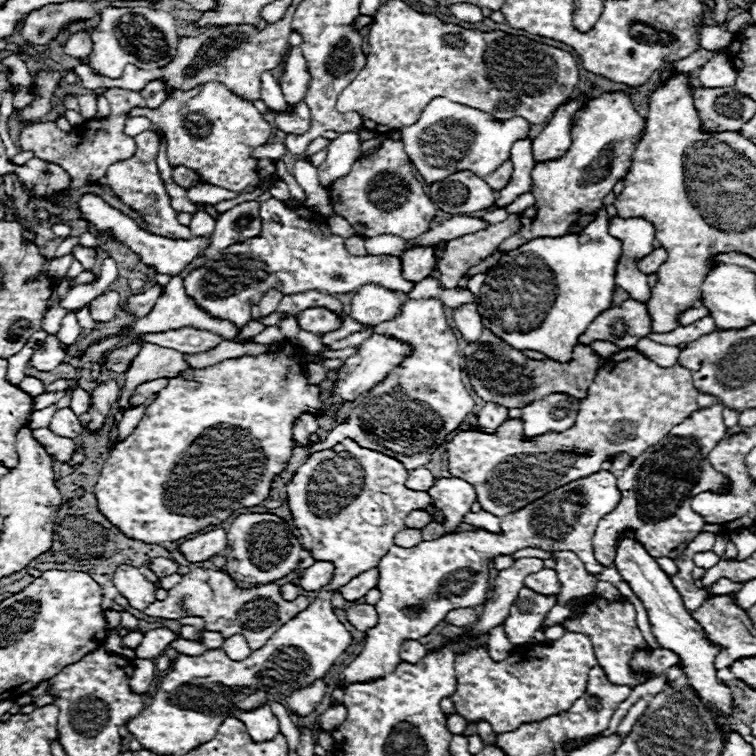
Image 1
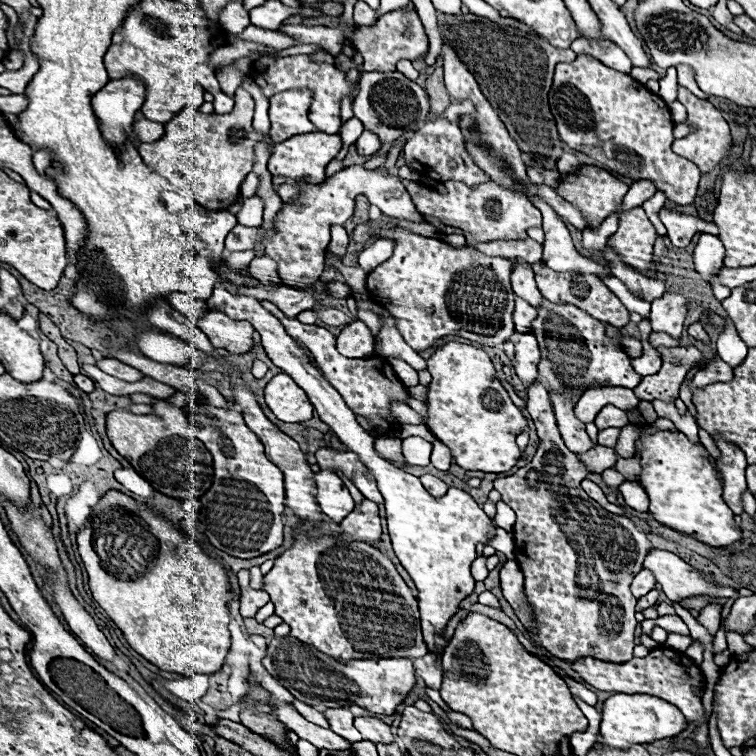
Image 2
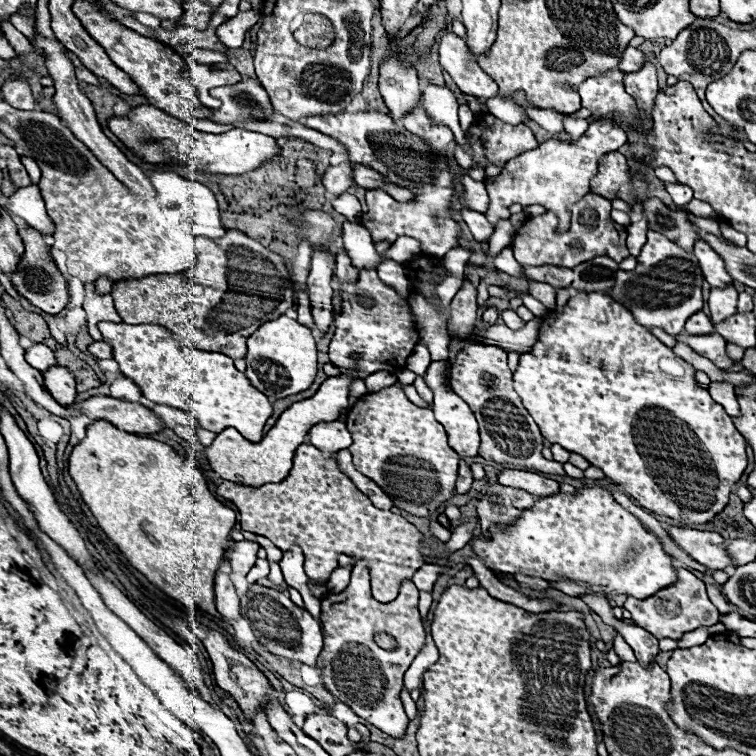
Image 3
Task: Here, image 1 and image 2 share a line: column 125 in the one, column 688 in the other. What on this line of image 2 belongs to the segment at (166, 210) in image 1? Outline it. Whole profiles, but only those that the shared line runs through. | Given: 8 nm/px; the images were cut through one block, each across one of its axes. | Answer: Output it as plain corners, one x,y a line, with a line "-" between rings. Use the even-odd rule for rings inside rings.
578,54
574,62
560,62
556,66
554,84
550,90
550,110
554,114
562,140
572,150
584,152
590,158
606,164
608,170
614,170
632,180
652,180
656,188
666,192
666,196
676,204
686,206
694,202
702,174
696,168
696,164
672,152
670,146
674,142
672,136
674,124
668,106
662,102
660,96
652,94
644,84
636,82
630,74
616,72
586,54

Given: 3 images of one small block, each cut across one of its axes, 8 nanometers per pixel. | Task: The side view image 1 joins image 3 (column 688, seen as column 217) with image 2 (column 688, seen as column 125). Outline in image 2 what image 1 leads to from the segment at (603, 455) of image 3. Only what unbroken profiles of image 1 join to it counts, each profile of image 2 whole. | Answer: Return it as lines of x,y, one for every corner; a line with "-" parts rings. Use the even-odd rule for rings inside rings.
658,432
652,436
640,434
636,450
642,454
642,474
638,482
646,488
650,512
660,524
710,546
730,546
742,540
734,514
722,500
722,482
704,446
694,446
684,434

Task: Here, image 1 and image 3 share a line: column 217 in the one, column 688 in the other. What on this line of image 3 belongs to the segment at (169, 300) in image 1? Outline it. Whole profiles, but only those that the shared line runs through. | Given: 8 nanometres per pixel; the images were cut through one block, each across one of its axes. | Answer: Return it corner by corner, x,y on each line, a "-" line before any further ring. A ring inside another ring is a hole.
696,312
686,322
686,332
688,334
710,334
714,332
714,326
712,326
712,320
704,312

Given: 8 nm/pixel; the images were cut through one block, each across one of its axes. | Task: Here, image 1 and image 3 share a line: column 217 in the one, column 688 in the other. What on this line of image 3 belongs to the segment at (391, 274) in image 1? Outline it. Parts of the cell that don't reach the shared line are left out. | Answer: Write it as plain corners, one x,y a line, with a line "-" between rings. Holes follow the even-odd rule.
648,230
648,242
638,254
638,266
630,272
616,272
616,284
606,294
626,306
636,322
646,328
662,328
676,336
684,332
686,320
702,310
702,272
692,252
684,252
672,240

